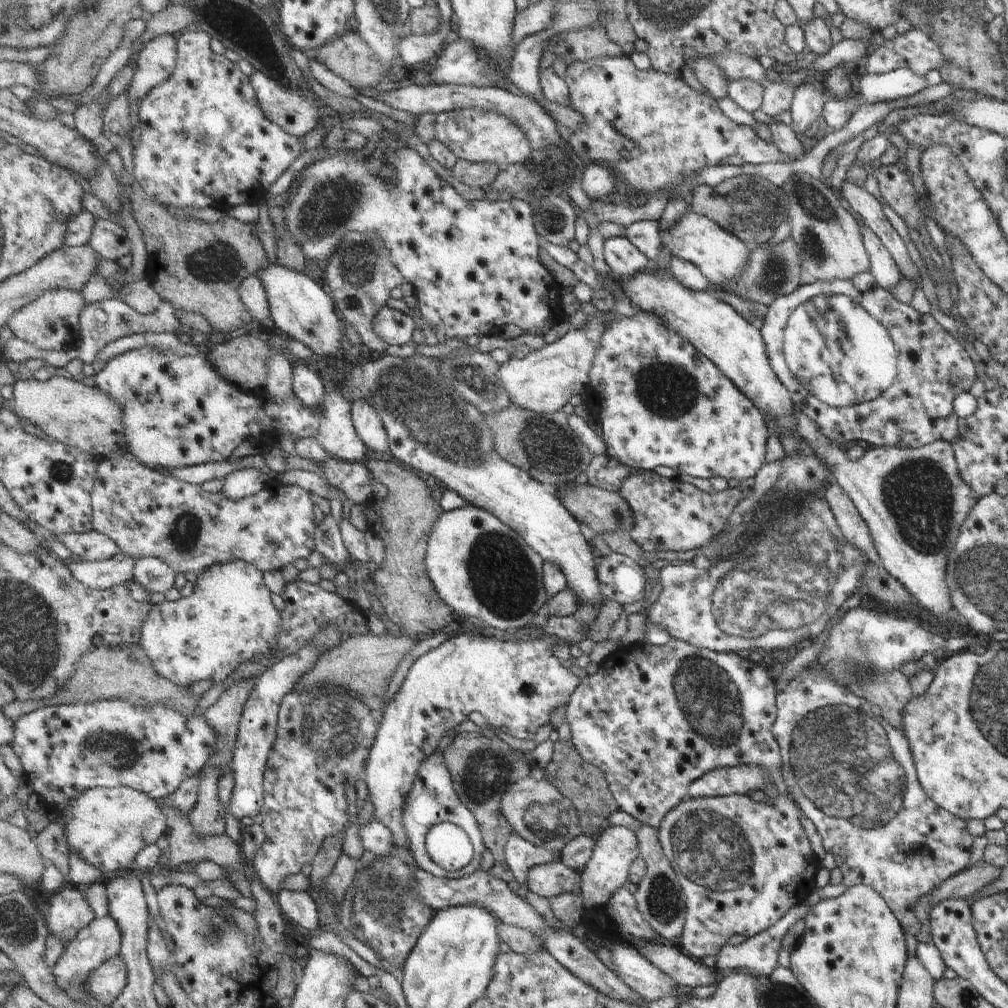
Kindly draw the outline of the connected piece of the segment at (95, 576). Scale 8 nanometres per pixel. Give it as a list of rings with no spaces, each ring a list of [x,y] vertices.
[[[124,551],[109,560],[89,562],[73,558],[65,563],[85,586],[97,590],[128,585],[136,577],[137,559]]]

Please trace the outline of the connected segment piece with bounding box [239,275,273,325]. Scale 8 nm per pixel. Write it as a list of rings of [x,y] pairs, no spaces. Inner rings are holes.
[[[258,275],[243,280],[239,296],[257,321],[267,325],[270,323],[273,314],[269,306],[269,298],[267,298],[267,290]]]

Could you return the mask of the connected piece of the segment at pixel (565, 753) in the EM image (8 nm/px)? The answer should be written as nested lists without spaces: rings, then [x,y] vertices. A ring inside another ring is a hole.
[[[572,739],[559,740],[555,743],[552,758],[544,769],[545,777],[551,784],[555,784],[563,796],[573,801],[579,816],[581,816],[581,832],[583,835],[598,838],[604,830],[611,826],[608,821],[613,812],[620,810],[619,803],[615,800],[613,791],[609,788],[607,777],[602,770],[589,764],[579,752]]]

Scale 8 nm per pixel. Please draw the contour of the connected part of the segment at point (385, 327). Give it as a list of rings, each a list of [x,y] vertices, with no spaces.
[[[385,306],[373,320],[375,332],[389,345],[405,346],[413,342],[415,334],[415,320],[407,314],[389,306]]]

